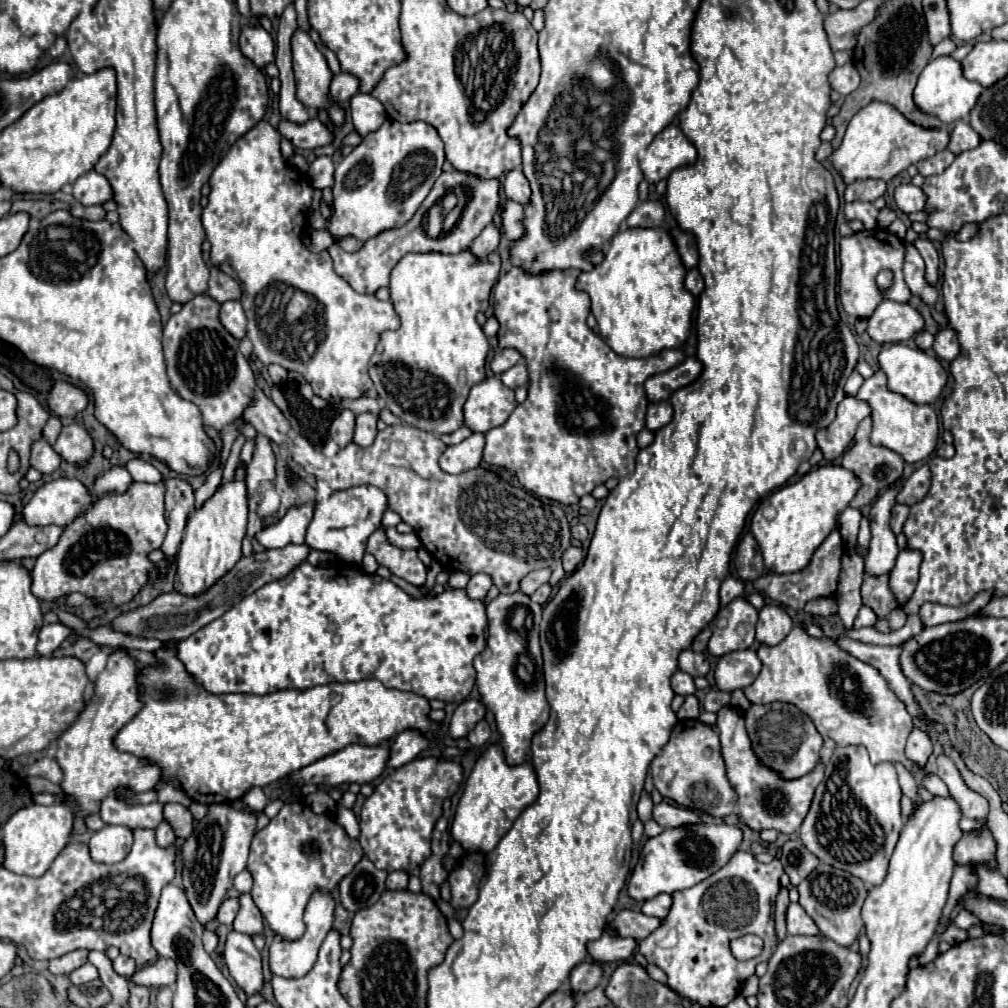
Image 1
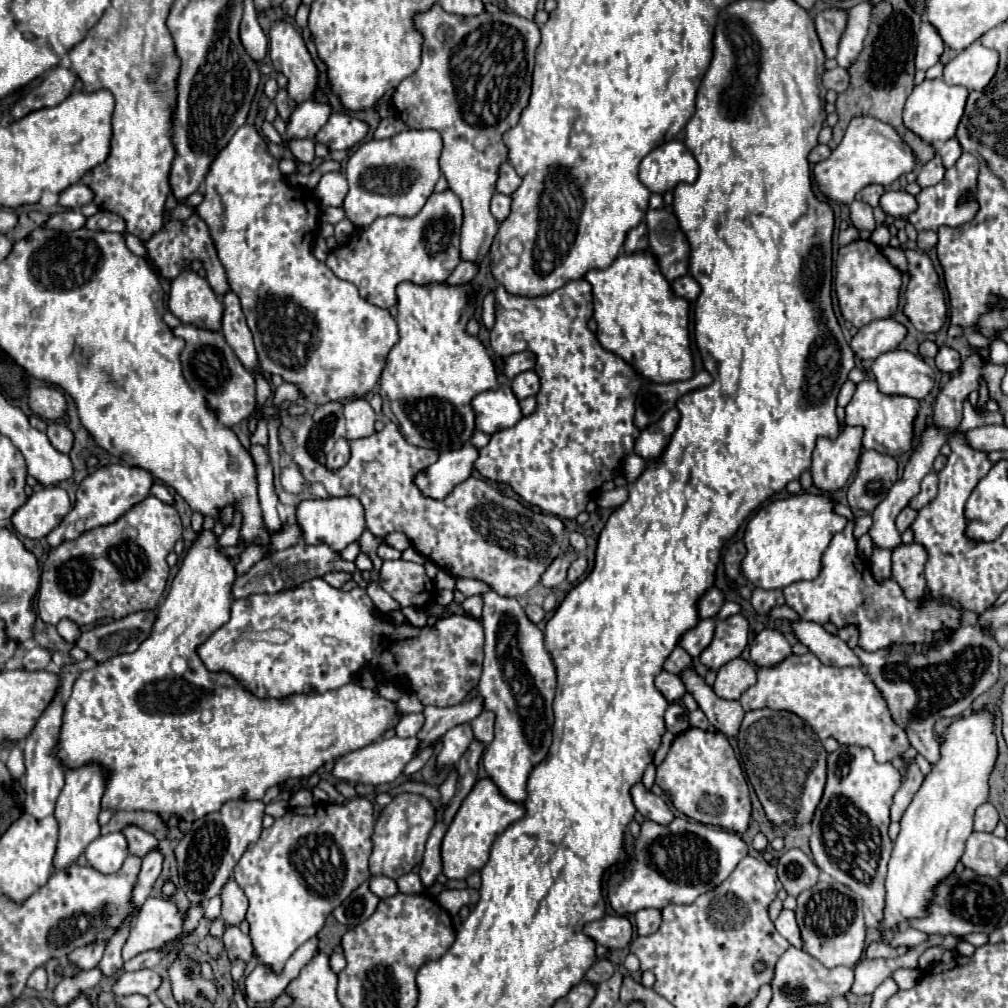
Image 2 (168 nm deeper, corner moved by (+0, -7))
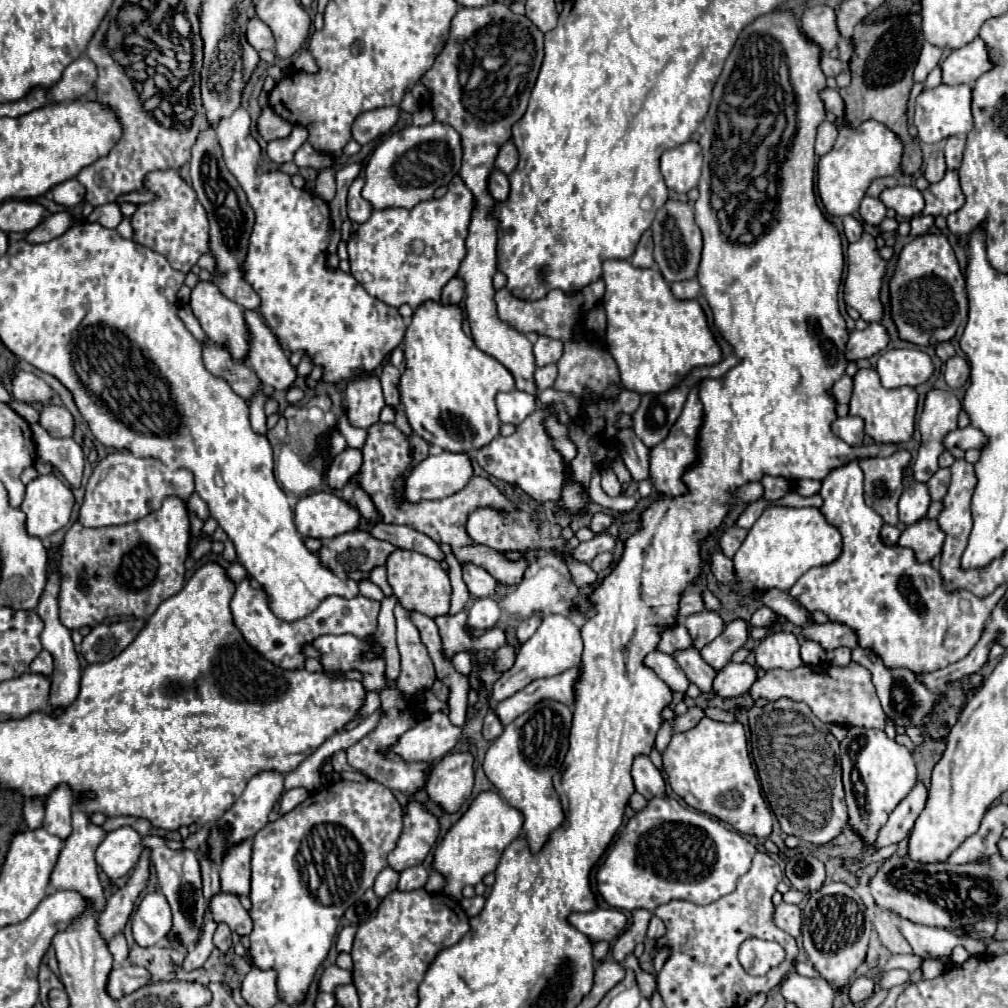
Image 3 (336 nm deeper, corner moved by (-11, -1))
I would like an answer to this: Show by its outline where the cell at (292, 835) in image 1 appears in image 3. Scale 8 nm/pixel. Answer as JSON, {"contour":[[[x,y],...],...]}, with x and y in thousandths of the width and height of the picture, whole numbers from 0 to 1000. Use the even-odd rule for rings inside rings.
{"contour":[[[336,775],[328,777],[318,787],[309,787],[299,799],[267,816],[251,830],[247,888],[251,896],[251,926],[247,928],[249,949],[253,959],[275,963],[277,989],[287,997],[301,991],[314,959],[328,941],[336,912],[344,900],[370,880],[372,870],[384,860],[384,846],[392,840],[398,826],[398,811],[400,803],[382,779],[374,775]]]}

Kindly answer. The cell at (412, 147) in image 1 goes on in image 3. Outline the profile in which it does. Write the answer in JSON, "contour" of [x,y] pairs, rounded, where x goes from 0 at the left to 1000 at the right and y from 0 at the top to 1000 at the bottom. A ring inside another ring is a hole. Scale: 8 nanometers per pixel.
{"contour":[[[426,122],[420,126],[402,126],[400,130],[390,132],[382,140],[378,140],[368,156],[362,162],[362,186],[358,189],[360,197],[368,201],[370,207],[386,207],[386,205],[402,205],[408,207],[420,199],[430,197],[432,188],[438,184],[443,184],[451,172],[455,172],[457,166],[457,142],[455,142],[455,132],[441,122]]]}

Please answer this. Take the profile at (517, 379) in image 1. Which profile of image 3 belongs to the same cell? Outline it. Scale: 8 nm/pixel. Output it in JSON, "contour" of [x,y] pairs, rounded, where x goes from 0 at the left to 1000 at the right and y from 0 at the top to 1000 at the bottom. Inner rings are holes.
{"contour":[[[541,362],[541,364],[531,368],[531,382],[535,388],[549,384],[551,376],[553,376],[553,364],[551,362]]]}

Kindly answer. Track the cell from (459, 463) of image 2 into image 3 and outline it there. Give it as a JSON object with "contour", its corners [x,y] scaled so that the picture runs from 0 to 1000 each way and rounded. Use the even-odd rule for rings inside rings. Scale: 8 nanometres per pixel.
{"contour":[[[439,447],[420,455],[402,477],[402,495],[408,499],[420,495],[441,495],[457,487],[469,473],[469,461],[463,449]]]}

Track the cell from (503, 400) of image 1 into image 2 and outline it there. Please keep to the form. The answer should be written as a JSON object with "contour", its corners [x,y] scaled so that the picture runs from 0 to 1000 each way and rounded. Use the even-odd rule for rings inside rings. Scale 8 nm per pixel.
{"contour":[[[500,380],[492,388],[480,388],[468,398],[472,410],[472,424],[484,432],[510,424],[518,416],[516,400],[506,382]]]}

